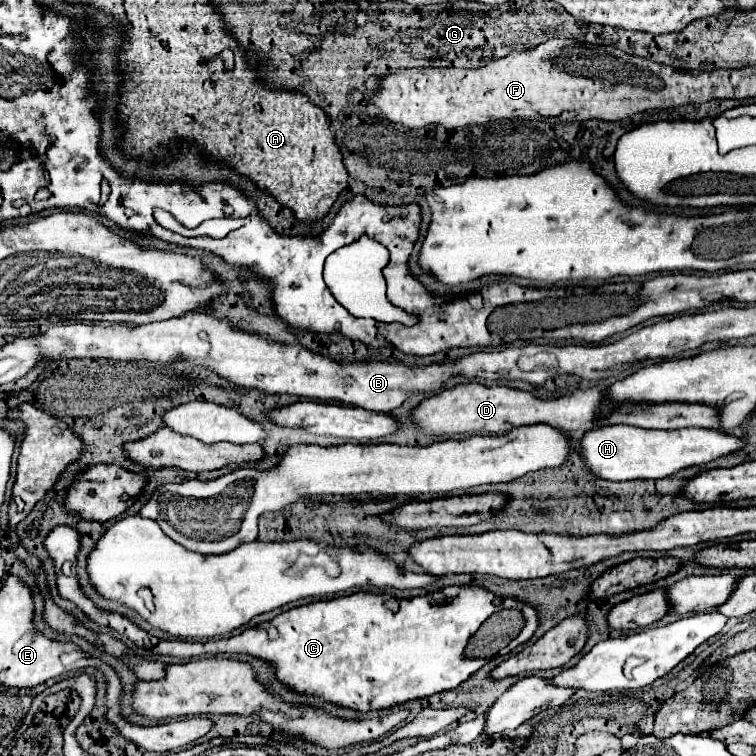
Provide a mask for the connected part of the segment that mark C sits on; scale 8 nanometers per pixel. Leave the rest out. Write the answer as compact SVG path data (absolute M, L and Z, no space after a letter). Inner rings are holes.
M451 585L445 589L439 589L435 593L423 593L411 599L403 599L395 605L395 609L387 607L387 601L391 601L393 595L387 593L351 593L345 597L329 599L329 601L315 601L309 605L295 607L291 611L285 611L287 615L277 615L273 621L251 627L239 635L233 635L229 639L219 639L219 641L205 641L205 643L195 643L195 641L165 641L157 639L149 633L145 633L145 645L147 649L159 653L159 655L175 655L175 657L197 657L205 653L235 653L237 649L247 655L257 655L261 659L267 659L271 665L277 669L277 677L289 685L293 691L301 695L317 695L327 701L333 701L343 707L359 709L359 711L379 711L393 707L397 703L405 703L411 699L419 697L429 697L441 691L451 691L459 687L463 681L467 681L475 671L479 671L487 659L467 659L465 657L465 647L469 639L477 633L479 625L493 613L501 609L519 609L523 611L525 617L537 617L539 627L539 613L535 607L513 599L513 597L499 597L493 595L491 591L475 585ZM453 597L455 601L451 605L441 605L433 607L429 605L429 599L445 599ZM275 627L279 631L279 639L271 641L267 637L267 629Z

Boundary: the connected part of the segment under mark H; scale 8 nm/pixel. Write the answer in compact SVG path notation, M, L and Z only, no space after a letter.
M609 425L597 427L585 433L581 439L581 455L591 469L601 479L609 481L631 481L631 479L663 479L671 477L681 469L693 465L705 465L719 457L731 455L743 449L745 439L723 433L719 429L675 429L675 431L655 431L641 429L633 425Z

